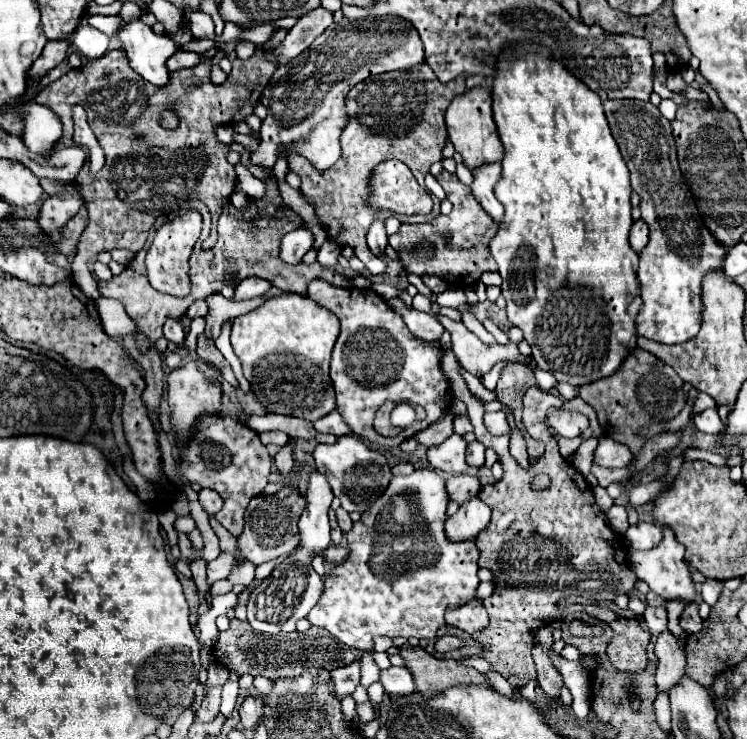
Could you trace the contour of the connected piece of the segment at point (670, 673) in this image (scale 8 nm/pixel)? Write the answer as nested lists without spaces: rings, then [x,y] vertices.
[[[663,631],[657,637],[655,653],[659,659],[655,675],[657,689],[669,691],[681,679],[681,675],[685,675],[685,649],[671,631]]]

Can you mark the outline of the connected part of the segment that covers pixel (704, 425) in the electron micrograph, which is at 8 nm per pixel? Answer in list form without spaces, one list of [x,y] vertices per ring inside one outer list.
[[[705,409],[697,415],[693,415],[693,423],[703,433],[711,433],[711,435],[721,433],[721,419],[717,415],[717,409]]]

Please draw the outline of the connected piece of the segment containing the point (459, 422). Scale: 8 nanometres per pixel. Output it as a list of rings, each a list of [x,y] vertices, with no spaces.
[[[455,415],[453,425],[455,425],[455,433],[459,433],[459,435],[473,431],[473,425],[471,425],[471,421],[469,421],[467,415]]]

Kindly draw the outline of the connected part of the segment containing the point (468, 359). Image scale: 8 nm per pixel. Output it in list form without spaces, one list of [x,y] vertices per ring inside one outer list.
[[[435,315],[433,317],[445,327],[445,331],[451,333],[451,343],[453,343],[453,353],[457,355],[459,363],[473,373],[475,377],[483,377],[497,361],[509,359],[509,361],[523,361],[523,363],[531,363],[531,367],[535,367],[533,359],[525,359],[519,351],[515,343],[509,345],[495,345],[495,347],[487,347],[479,341],[477,335],[473,335],[471,331],[467,331],[467,327],[461,321],[453,321],[445,315]]]

